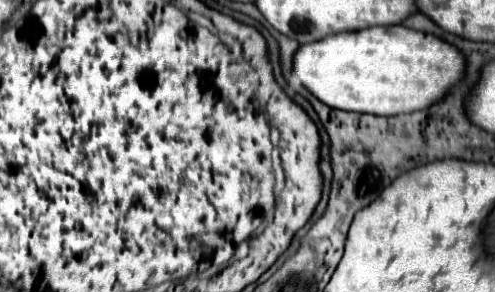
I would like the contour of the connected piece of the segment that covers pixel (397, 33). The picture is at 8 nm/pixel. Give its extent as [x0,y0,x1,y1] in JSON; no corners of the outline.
[294,25,466,115]

